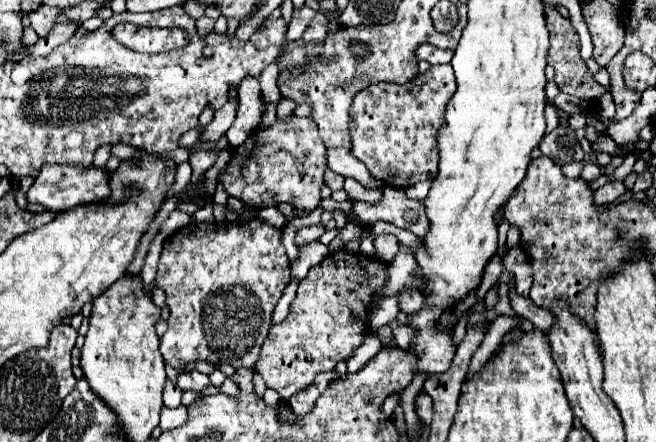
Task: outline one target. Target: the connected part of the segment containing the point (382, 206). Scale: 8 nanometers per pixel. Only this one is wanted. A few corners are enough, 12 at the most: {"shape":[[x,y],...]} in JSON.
{"shape":[[384,187],[374,205],[354,201],[352,219],[362,227],[392,223],[422,237],[424,205],[400,189]]}

